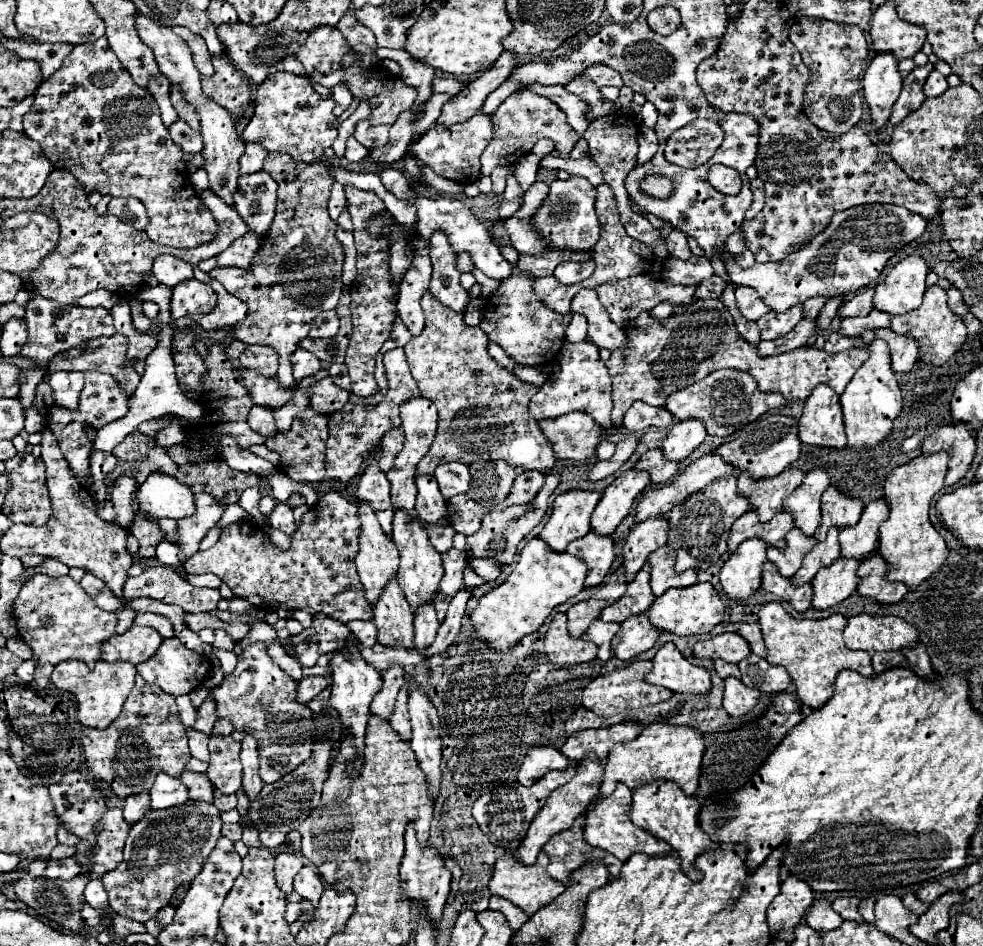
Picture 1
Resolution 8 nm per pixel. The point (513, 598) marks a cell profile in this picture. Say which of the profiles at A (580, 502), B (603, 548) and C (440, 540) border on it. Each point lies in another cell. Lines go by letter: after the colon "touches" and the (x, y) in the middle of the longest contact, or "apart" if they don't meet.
A: touches (549, 545)
B: touches (584, 564)
C: apart

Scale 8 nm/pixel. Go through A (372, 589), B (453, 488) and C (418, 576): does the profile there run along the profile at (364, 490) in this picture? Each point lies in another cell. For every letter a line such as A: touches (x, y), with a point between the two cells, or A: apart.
A: touches (375, 516)
B: apart
C: touches (392, 522)

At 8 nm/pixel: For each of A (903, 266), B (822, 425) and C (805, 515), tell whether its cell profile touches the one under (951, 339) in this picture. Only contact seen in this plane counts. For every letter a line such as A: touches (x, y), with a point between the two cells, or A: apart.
A: touches (913, 309)
B: apart
C: apart

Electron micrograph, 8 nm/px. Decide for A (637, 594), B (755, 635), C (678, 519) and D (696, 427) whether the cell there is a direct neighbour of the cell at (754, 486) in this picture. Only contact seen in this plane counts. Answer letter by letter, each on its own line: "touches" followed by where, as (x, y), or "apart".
A: apart
B: apart
C: touches (741, 493)
D: apart

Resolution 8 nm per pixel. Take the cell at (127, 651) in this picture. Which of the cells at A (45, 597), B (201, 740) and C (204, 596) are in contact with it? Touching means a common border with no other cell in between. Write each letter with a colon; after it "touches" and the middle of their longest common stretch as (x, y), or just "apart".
A: touches (102, 642)
B: apart
C: apart

